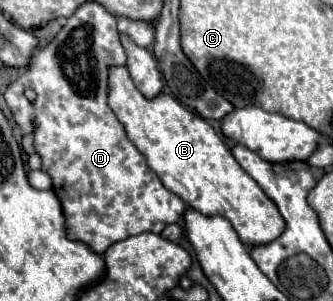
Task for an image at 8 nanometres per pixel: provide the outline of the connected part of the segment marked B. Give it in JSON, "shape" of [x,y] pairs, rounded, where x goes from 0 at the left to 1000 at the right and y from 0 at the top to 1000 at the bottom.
{"shape":[[[375,223],[327,229],[327,355],[375,422],[399,482],[441,522],[447,555],[471,575],[483,608],[574,694],[628,721],[676,721],[718,794],[748,821],[802,814],[850,774],[856,728],[832,681],[724,561],[700,508],[610,389],[556,362],[508,316],[477,316],[453,336],[435,329],[399,282]]]}

